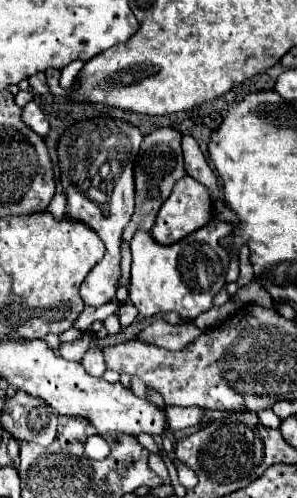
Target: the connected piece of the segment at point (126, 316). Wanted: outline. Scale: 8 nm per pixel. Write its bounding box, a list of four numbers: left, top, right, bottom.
[118,302,138,328]

